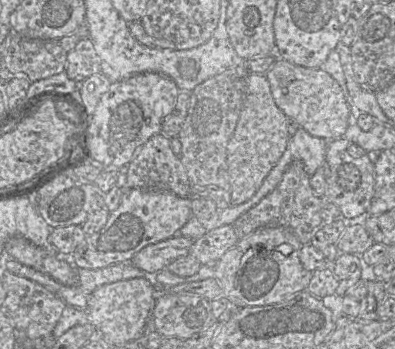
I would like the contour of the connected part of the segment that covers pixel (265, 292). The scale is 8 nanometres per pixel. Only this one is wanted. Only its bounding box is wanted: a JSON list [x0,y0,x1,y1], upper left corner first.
[214,227,312,309]

